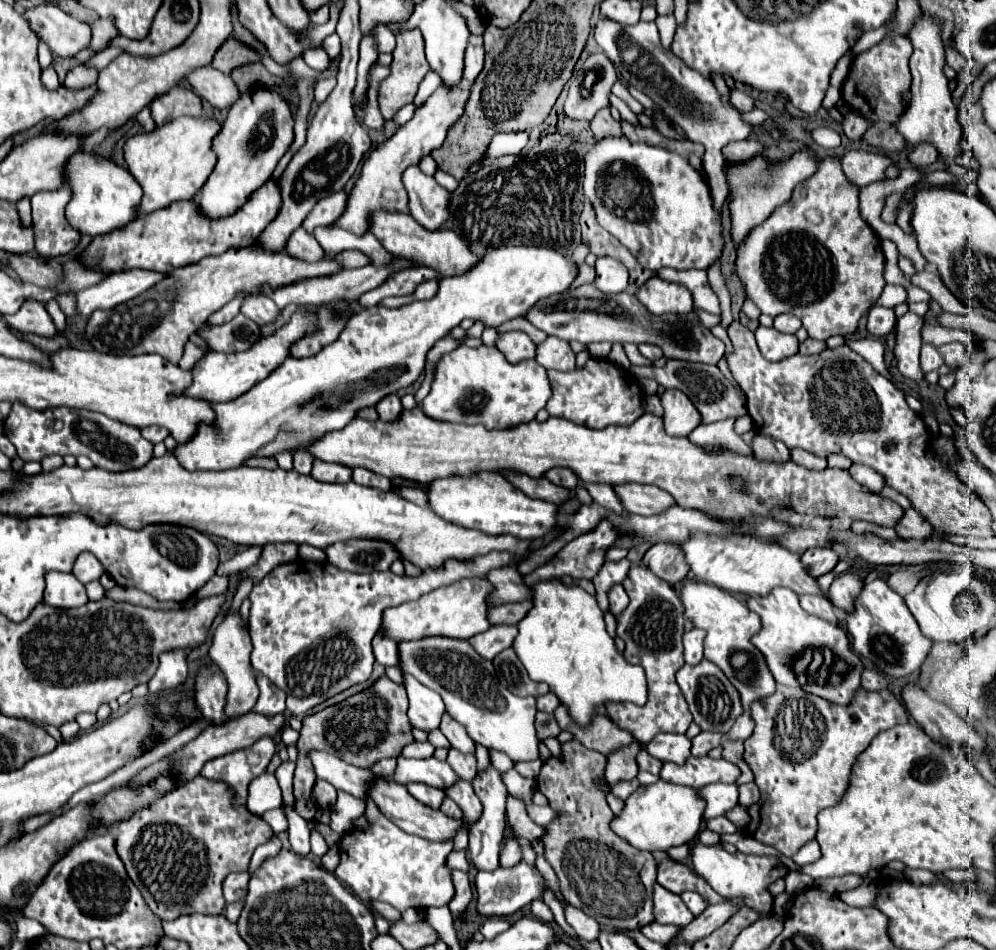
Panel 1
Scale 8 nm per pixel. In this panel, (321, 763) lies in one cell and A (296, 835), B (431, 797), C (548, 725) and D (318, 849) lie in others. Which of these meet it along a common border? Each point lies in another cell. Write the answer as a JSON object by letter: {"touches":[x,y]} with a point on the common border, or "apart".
{"A":"apart","B":"apart","C":"apart","D":"apart"}

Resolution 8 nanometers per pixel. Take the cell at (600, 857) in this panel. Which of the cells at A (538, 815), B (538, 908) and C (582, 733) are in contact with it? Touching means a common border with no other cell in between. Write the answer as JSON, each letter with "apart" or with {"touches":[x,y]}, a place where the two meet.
{"A":{"touches":[557,811]},"B":"apart","C":{"touches":[590,747]}}

